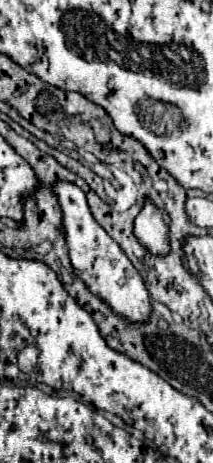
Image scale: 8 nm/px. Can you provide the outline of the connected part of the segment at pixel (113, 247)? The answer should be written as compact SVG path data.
M58 181L54 185L54 191L56 191L60 207L62 207L60 231L70 249L70 259L72 259L76 275L88 285L88 289L94 295L104 299L118 315L122 315L134 323L146 323L150 317L150 311L152 311L146 285L144 285L140 273L130 263L130 259L118 247L118 243L94 221L94 217L88 209L84 191L80 187L76 187L74 183L66 183L66 181Z

